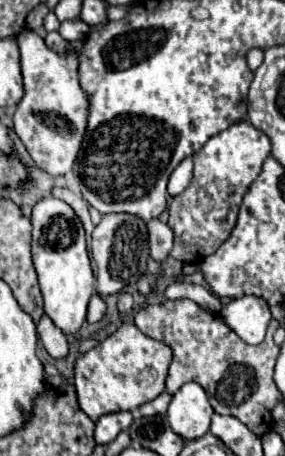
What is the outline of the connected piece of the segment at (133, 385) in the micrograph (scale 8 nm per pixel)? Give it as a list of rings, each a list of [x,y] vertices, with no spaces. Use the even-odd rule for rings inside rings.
[[[122,323],[116,333],[92,347],[74,363],[74,387],[80,409],[98,421],[102,415],[132,411],[164,393],[164,381],[172,361],[172,349],[144,335],[134,323]]]

